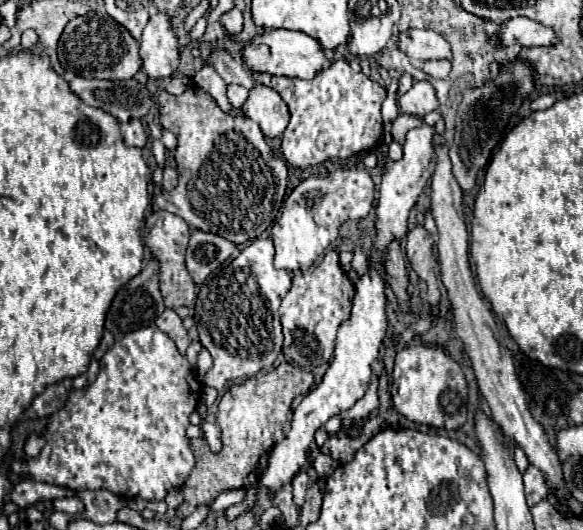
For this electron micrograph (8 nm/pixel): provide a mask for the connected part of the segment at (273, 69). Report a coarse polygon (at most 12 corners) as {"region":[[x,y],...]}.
{"region":[[268,30],[244,46],[254,72],[312,80],[326,64],[318,40]]}

